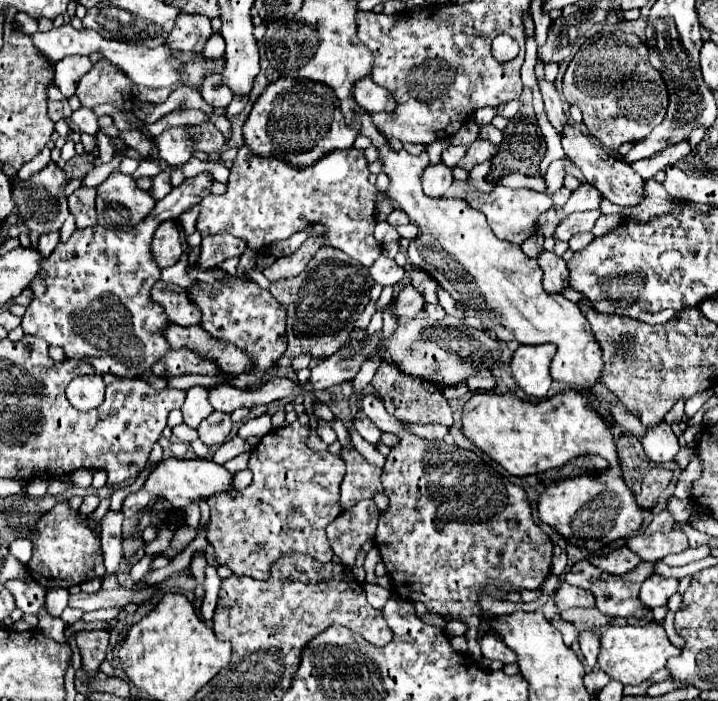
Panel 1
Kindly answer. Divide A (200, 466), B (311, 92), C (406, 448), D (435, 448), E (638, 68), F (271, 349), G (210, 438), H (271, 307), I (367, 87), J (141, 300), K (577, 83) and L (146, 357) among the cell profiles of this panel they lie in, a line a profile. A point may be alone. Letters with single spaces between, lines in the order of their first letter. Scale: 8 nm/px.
A
B
C D
E K
F H
G
I
J L

